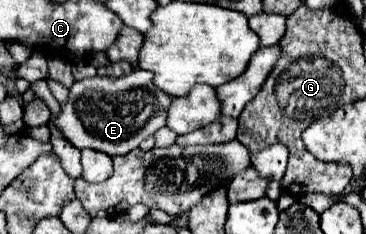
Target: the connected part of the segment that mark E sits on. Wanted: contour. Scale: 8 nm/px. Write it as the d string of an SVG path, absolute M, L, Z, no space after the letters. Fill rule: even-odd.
M139 68L117 80L105 76L85 78L75 82L69 90L69 100L61 106L63 112L55 124L79 150L93 148L109 156L121 156L135 150L139 142L165 126L165 112L169 110L173 98L175 96L161 92L153 84L153 72Z

